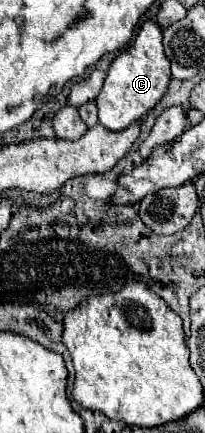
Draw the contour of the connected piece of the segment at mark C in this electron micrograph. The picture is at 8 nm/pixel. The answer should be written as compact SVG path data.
M146 20L134 40L134 52L124 50L120 52L104 78L104 86L100 94L96 96L96 106L98 106L98 122L112 132L124 130L128 124L140 120L148 110L154 108L154 104L166 94L170 82L170 60L164 54L162 48L162 28Z

